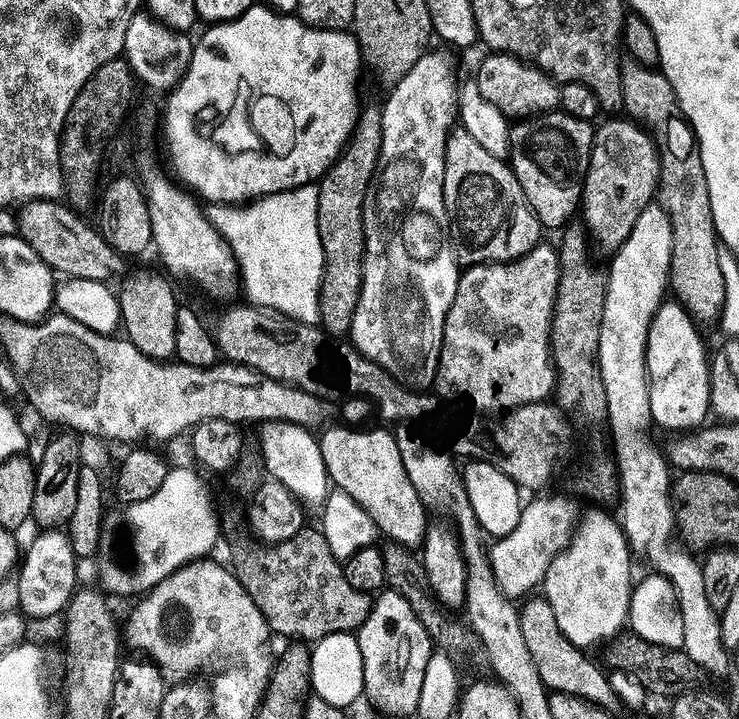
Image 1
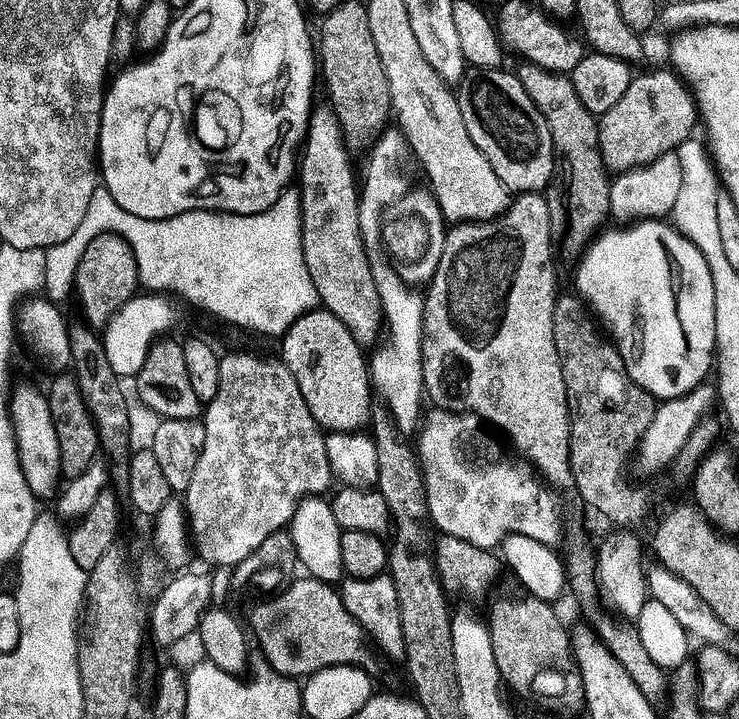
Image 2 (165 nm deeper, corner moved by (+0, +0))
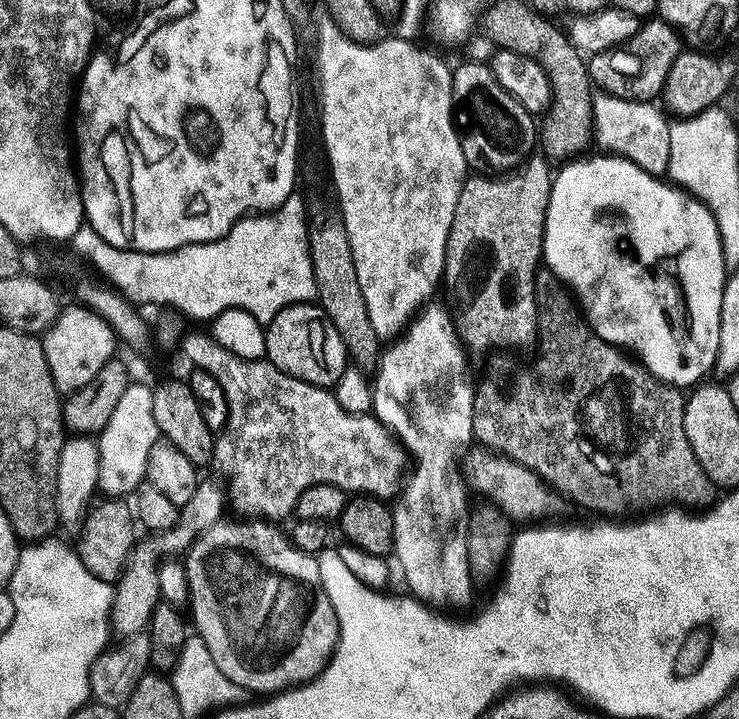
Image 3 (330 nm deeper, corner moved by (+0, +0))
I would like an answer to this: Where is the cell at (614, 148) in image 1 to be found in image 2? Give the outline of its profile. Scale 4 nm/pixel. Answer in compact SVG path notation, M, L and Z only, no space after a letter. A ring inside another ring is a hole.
M669 69L642 75L639 73L633 79L625 97L612 110L599 117L599 146L604 165L611 173L623 174L634 167L652 164L658 158L671 155L681 145L687 143L693 137L692 130L696 124L698 126L699 120L697 99L675 71Z

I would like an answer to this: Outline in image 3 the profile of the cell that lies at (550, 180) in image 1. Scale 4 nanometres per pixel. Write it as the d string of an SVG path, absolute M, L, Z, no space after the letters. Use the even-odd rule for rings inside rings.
M464 64L453 71L456 131L460 133L462 150L473 173L487 170L492 174L507 174L523 168L538 148L538 120L494 78L491 67L484 64Z

